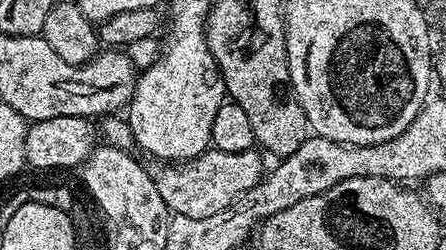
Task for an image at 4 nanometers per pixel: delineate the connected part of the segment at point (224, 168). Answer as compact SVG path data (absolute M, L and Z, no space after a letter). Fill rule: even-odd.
M209 148L203 150L197 158L188 158L184 162L165 164L160 160L152 160L147 163L146 169L154 180L154 188L158 188L162 200L166 200L173 215L201 218L222 212L227 206L232 206L238 196L257 186L266 170L266 166L260 163L259 156L261 157L255 149L222 152Z

